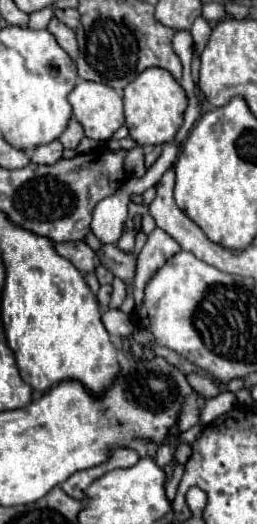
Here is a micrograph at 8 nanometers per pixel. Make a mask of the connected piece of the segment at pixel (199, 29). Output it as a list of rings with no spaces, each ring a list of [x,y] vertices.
[[[202,16],[196,18],[196,22],[194,22],[192,30],[190,30],[190,34],[192,34],[192,38],[194,38],[194,50],[198,50],[198,52],[204,50],[206,42],[208,42],[208,38],[210,38],[210,32],[212,32],[210,22],[208,22],[206,18],[202,18]]]

